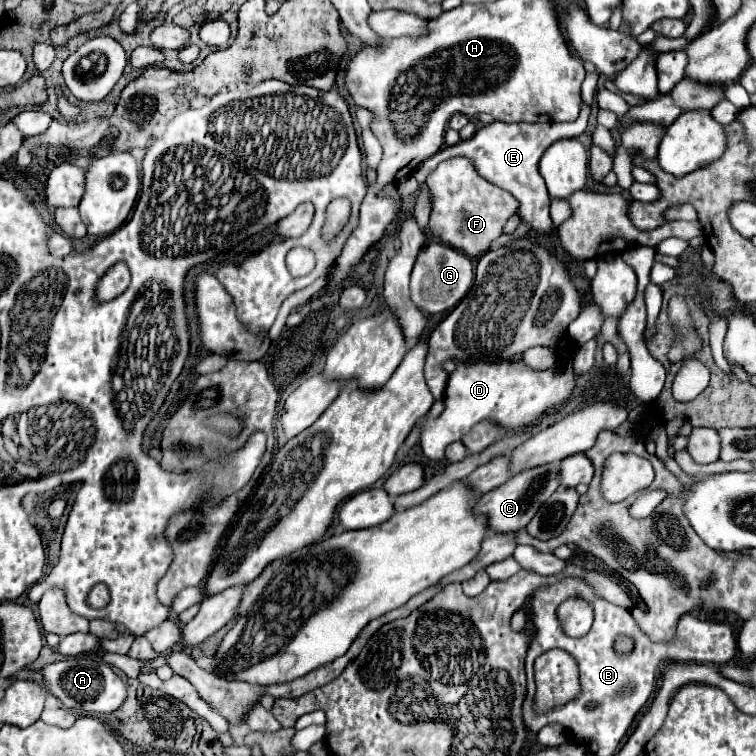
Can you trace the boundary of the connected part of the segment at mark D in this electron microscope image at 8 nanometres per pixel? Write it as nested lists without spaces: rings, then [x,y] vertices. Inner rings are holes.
[[[504,362],[504,364],[458,364],[458,368],[449,375],[444,402],[446,408],[438,418],[428,418],[420,428],[420,444],[428,460],[442,462],[444,450],[450,442],[466,436],[474,424],[484,418],[496,420],[506,430],[522,430],[534,424],[542,414],[556,410],[572,394],[576,384],[572,362],[560,364],[554,368],[536,372],[526,368],[522,362]]]

